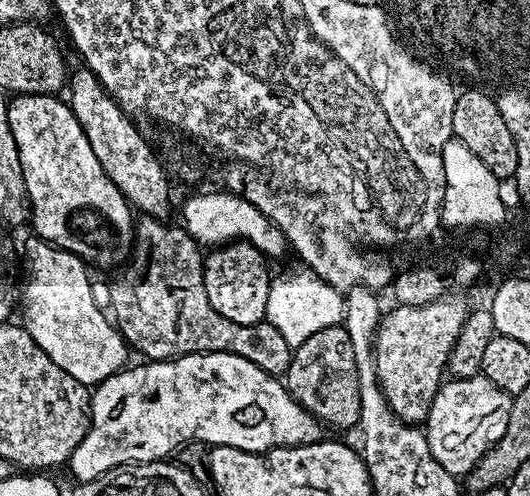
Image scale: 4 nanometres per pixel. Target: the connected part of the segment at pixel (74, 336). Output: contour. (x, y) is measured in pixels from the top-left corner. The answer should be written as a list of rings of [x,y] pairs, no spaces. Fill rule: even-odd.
[[[31,238],[27,244],[27,281],[21,284],[21,312],[23,308],[22,323],[33,342],[37,342],[37,346],[41,346],[41,350],[45,350],[45,354],[49,354],[49,358],[53,358],[53,362],[65,370],[65,374],[73,374],[77,382],[94,386],[123,371],[128,363],[129,345],[109,319],[108,313],[93,300],[93,280],[91,276],[87,277],[87,272],[88,265],[84,264],[81,257],[48,244],[45,240]]]

